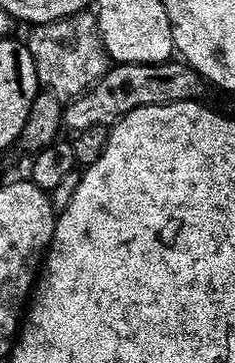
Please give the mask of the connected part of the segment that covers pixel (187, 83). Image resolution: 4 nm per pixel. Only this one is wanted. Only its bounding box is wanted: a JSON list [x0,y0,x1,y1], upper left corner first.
[62,60,206,131]

